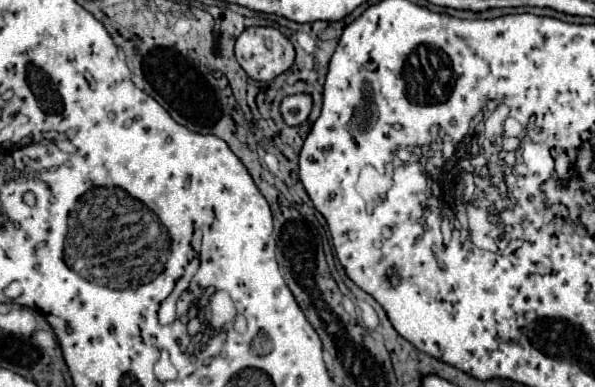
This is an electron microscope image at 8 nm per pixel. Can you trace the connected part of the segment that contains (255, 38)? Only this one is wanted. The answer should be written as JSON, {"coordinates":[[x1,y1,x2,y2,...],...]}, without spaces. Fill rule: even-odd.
{"coordinates":[[249,27,237,37,235,57,251,79,269,81,293,65,295,51,277,29]]}

